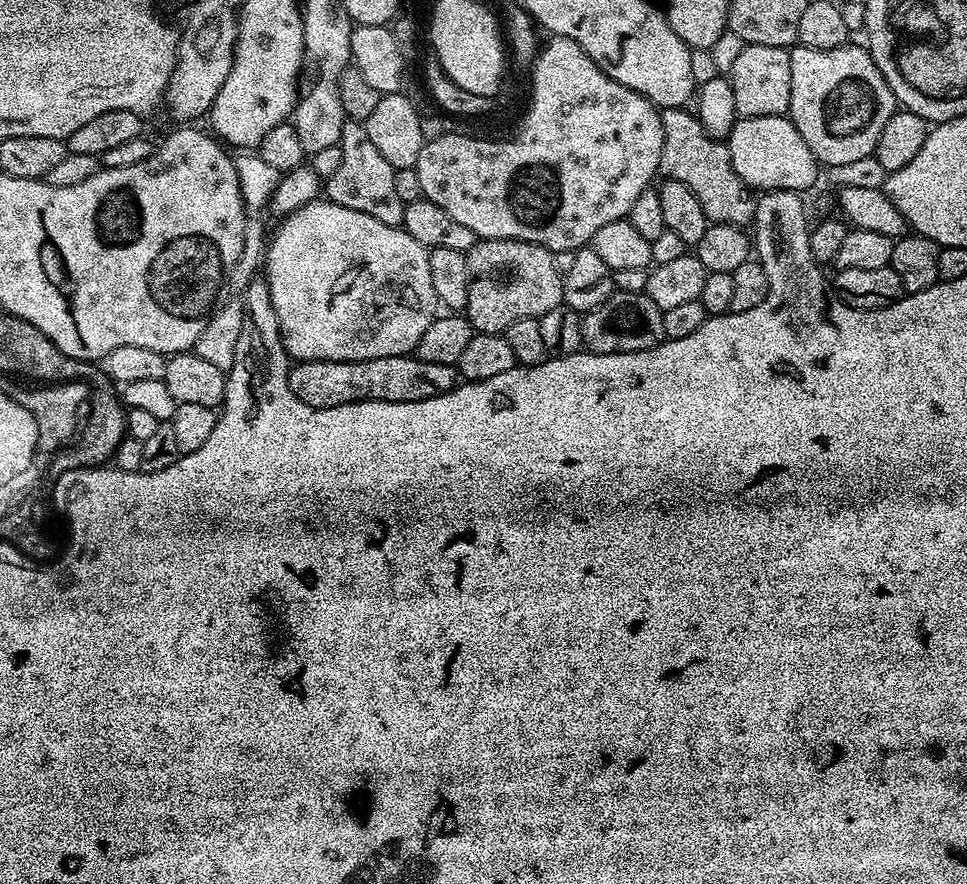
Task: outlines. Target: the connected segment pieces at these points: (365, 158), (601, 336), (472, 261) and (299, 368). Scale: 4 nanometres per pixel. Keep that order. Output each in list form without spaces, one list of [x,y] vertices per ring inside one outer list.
[[[345,122],[339,145],[342,163],[338,165],[338,171],[326,181],[327,199],[333,200],[338,206],[346,206],[346,210],[370,214],[370,218],[378,218],[378,222],[386,222],[386,226],[401,227],[405,205],[394,190],[396,169],[386,162],[386,158],[382,158],[374,142],[370,142],[370,134],[366,134],[363,123]]]
[[[615,291],[602,306],[594,306],[580,318],[584,348],[598,354],[626,354],[650,350],[666,339],[662,330],[664,309],[649,298],[647,292]]]
[[[482,240],[466,253],[470,266],[470,294],[466,315],[476,332],[503,332],[514,322],[527,316],[542,317],[554,310],[564,298],[564,278],[561,269],[556,269],[557,257],[540,244],[521,240]]]
[[[415,355],[370,358],[354,362],[301,360],[288,370],[290,390],[311,408],[346,406],[363,400],[382,402],[418,402],[446,394],[458,383],[458,372],[451,364],[422,362]]]

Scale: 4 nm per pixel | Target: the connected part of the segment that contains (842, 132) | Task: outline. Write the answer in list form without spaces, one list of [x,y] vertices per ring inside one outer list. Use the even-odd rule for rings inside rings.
[[[855,42],[834,50],[796,46],[791,54],[787,115],[798,134],[806,138],[806,146],[810,146],[817,161],[824,166],[842,166],[873,155],[878,138],[882,138],[882,129],[898,105],[867,47],[859,48]]]

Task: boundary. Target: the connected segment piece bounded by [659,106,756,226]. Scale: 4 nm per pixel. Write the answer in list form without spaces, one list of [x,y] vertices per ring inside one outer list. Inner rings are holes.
[[[687,107],[666,108],[661,111],[660,117],[664,123],[664,137],[662,138],[662,158],[660,159],[661,177],[682,182],[682,186],[690,189],[690,194],[698,198],[698,203],[706,214],[706,218],[713,224],[739,224],[748,226],[756,218],[756,196],[753,189],[738,178],[738,174],[732,165],[732,155],[727,143],[723,139],[715,140],[704,129],[704,124],[692,112],[687,112]]]

